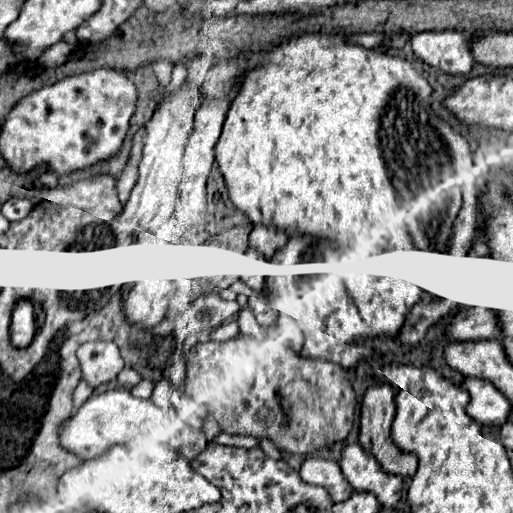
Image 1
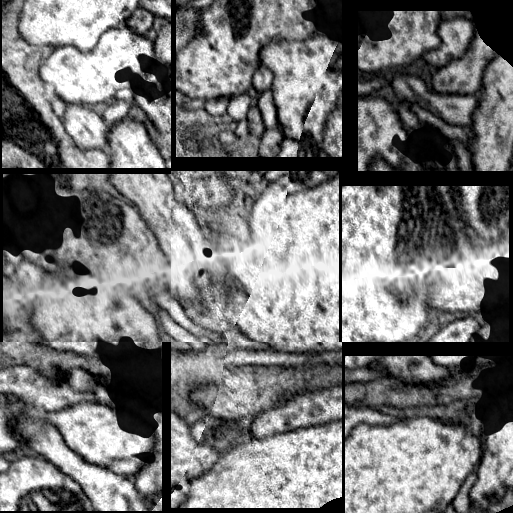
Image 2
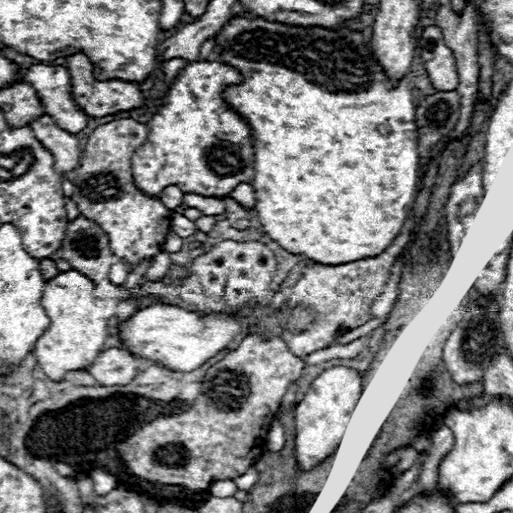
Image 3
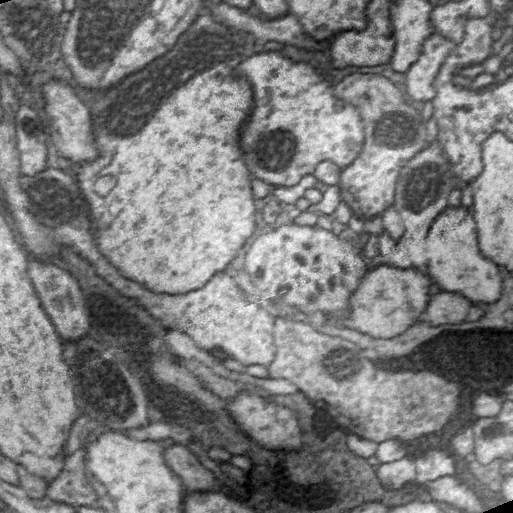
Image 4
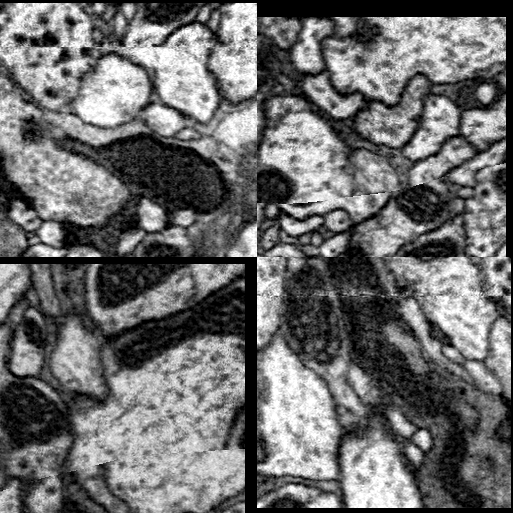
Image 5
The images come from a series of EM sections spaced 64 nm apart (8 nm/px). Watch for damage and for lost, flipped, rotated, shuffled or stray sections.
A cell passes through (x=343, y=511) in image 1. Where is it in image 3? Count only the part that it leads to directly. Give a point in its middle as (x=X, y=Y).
(x=20, y=105)

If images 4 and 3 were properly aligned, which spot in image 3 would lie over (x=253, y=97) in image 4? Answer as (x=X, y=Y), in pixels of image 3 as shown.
(x=216, y=102)

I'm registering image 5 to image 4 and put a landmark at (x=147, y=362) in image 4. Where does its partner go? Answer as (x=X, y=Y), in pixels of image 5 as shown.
(x=363, y=313)

